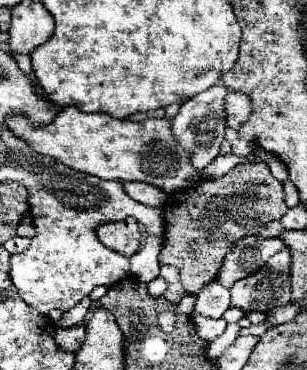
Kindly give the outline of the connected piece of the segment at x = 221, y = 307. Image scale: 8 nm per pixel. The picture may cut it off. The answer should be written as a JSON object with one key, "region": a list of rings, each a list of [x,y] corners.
{"region":[[[212,281],[200,289],[194,311],[212,319],[220,319],[228,307],[230,307],[230,291],[222,287],[218,281]]]}

